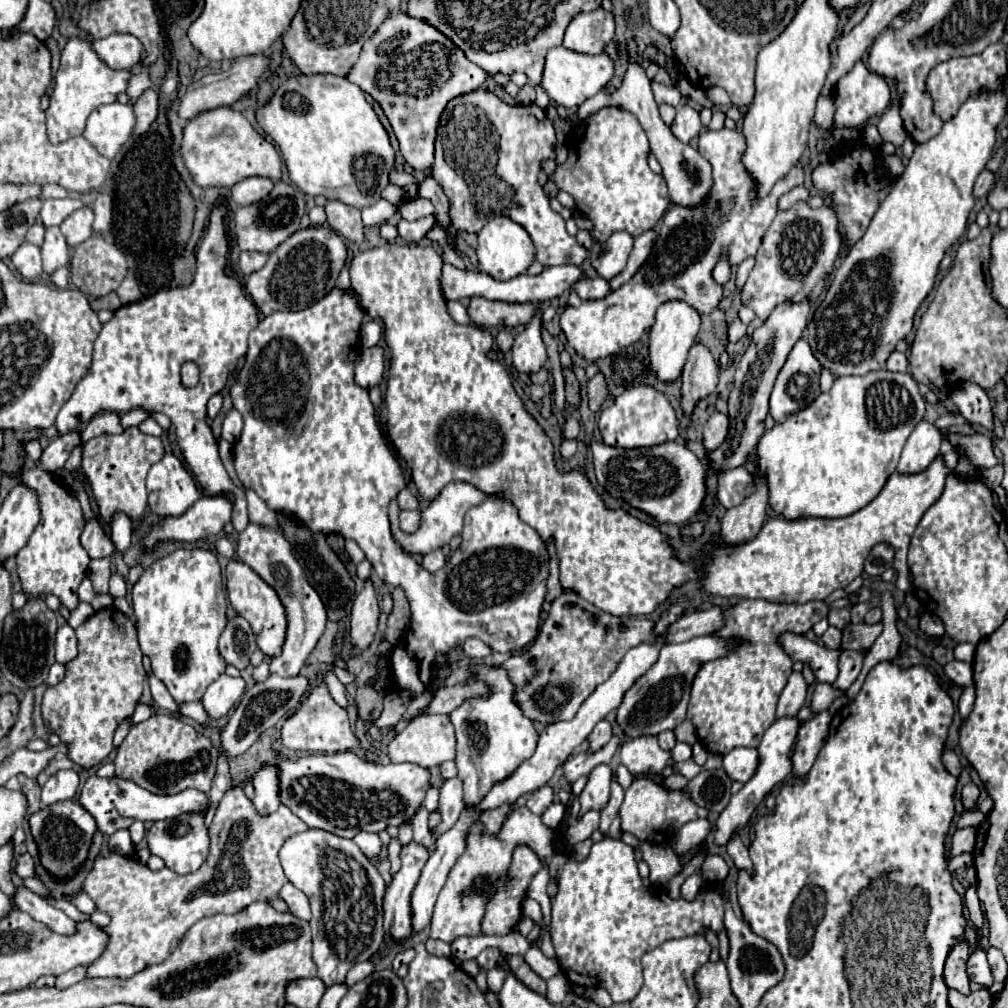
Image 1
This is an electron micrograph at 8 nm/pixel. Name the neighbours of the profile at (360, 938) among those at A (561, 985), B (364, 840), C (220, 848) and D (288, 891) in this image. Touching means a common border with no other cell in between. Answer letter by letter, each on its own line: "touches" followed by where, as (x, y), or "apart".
A: apart
B: touches (362, 850)
C: touches (281, 847)
D: touches (304, 895)

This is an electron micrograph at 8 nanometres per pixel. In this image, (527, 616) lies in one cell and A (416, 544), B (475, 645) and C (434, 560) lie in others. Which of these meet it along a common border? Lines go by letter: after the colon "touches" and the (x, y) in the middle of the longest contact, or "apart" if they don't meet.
A: touches (392, 530)
B: touches (478, 639)
C: touches (433, 571)

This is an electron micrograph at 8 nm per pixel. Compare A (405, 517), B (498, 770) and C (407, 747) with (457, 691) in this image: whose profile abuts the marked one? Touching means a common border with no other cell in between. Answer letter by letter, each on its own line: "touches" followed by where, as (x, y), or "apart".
A: apart
B: touches (473, 696)
C: touches (435, 714)

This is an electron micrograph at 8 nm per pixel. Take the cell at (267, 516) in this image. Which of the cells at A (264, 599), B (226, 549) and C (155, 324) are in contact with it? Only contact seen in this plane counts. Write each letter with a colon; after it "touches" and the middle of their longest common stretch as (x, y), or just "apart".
A: apart
B: apart
C: touches (247, 506)

